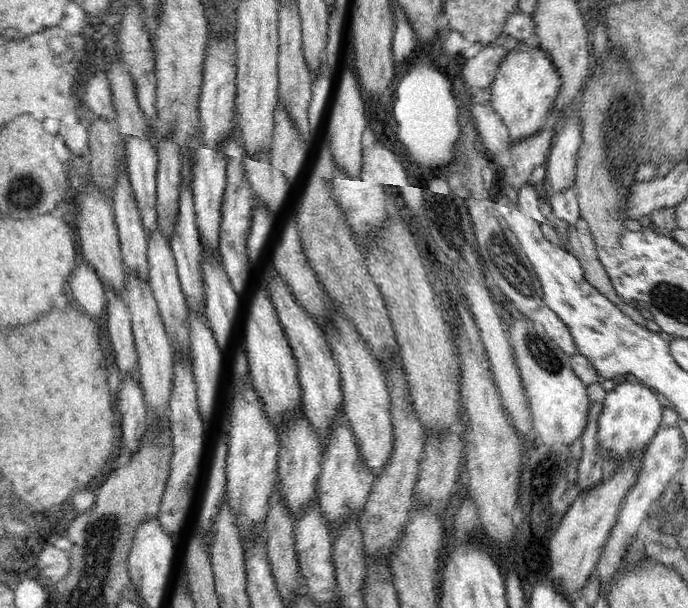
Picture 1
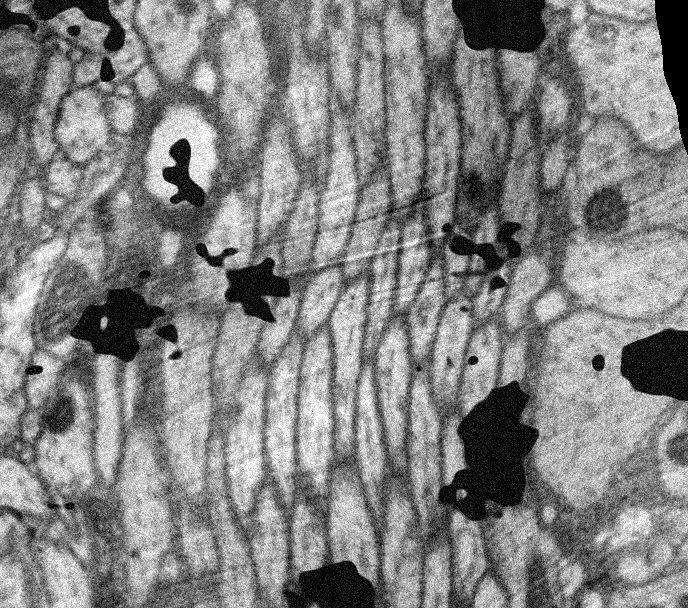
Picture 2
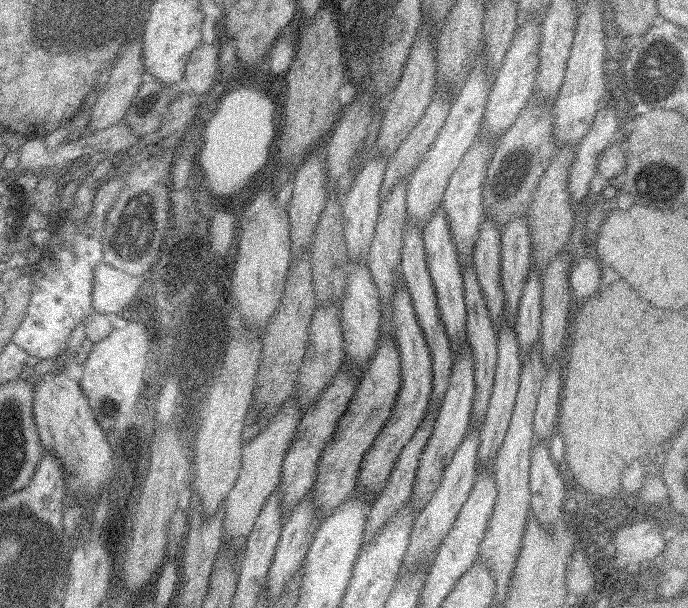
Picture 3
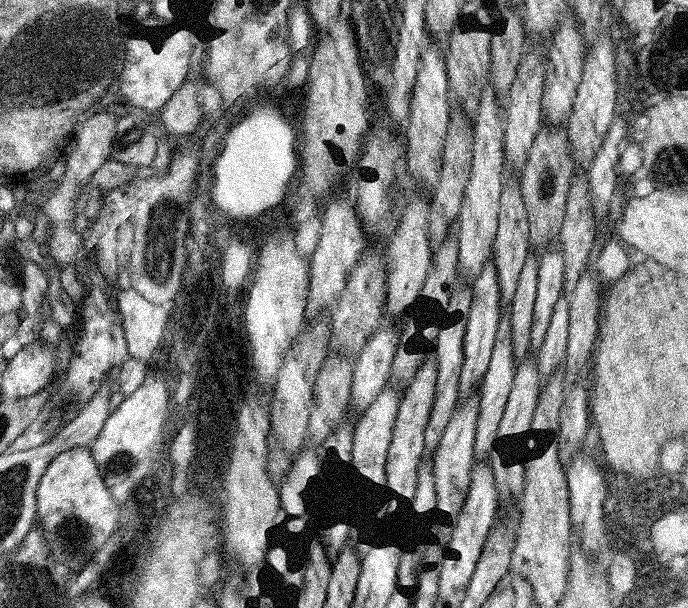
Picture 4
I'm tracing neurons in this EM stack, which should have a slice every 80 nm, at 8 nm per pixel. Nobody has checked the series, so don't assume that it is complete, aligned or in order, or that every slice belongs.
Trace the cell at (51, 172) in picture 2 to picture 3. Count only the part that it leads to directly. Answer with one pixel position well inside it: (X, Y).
(151, 104)

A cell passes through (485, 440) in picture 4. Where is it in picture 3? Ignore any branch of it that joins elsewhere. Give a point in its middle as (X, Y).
(483, 339)

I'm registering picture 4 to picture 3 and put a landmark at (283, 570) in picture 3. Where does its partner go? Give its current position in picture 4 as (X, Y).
(344, 584)

